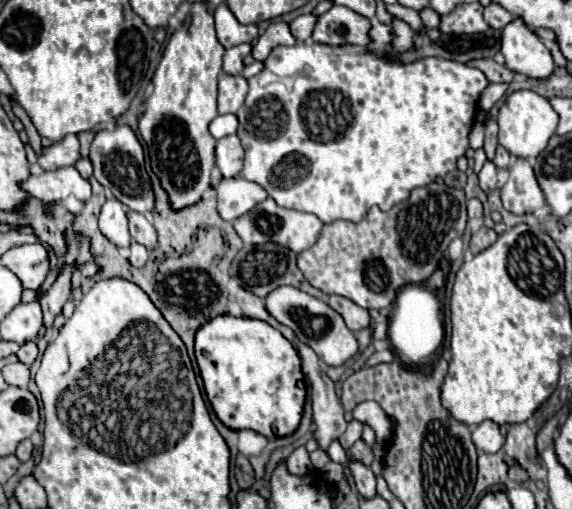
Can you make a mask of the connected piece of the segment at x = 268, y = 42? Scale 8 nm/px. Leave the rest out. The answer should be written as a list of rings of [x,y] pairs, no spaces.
[[[276,21],[276,23],[268,25],[266,33],[254,45],[252,55],[254,55],[254,59],[264,61],[270,55],[270,51],[278,45],[296,45],[296,37],[290,33],[288,23],[284,23],[284,21]]]

